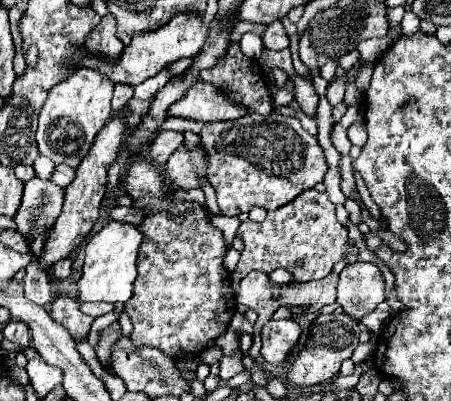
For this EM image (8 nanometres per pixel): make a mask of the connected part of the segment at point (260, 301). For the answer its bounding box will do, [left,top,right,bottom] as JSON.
[237,270,281,359]

